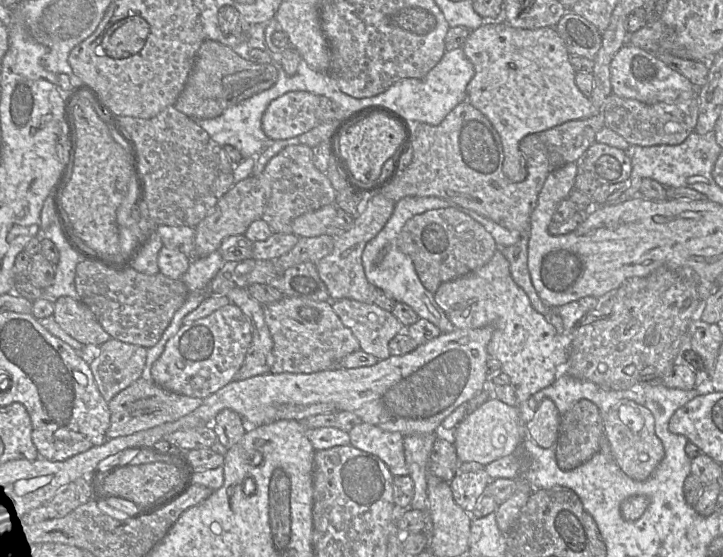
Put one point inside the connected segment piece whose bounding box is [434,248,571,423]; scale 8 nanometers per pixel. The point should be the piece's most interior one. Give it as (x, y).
(532, 354)

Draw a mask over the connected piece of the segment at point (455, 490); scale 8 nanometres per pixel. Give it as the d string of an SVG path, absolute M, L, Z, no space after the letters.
M481 469L474 472L458 473L449 482L449 485L455 503L464 511L471 513L491 481L485 469Z

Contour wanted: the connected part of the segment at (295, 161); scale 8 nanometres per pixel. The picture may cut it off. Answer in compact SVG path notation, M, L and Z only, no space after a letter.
M290 145L274 156L262 174L270 180L272 193L262 219L274 233L293 234L292 222L295 218L324 206L335 203L336 191L325 173L314 165L313 148L307 145Z

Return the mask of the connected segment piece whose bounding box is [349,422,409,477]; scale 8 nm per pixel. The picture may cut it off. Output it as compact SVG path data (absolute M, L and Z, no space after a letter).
M361 423L350 432L350 445L382 460L393 477L407 476L403 436L369 423Z

